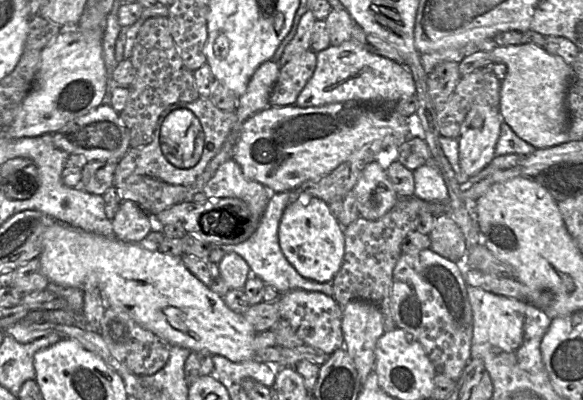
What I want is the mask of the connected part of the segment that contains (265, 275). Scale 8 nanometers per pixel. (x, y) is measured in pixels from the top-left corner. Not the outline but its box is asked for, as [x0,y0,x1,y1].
[207,192,333,296]

